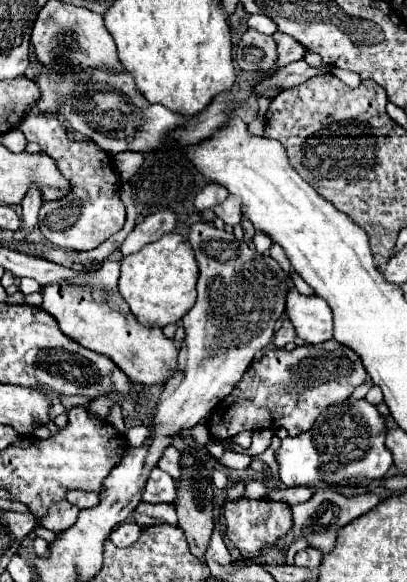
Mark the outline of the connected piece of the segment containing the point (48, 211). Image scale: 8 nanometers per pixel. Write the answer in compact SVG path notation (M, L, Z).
M37 115L25 117L19 125L27 141L35 141L41 145L61 171L61 175L71 183L71 191L63 195L59 201L45 201L39 211L39 229L47 241L63 249L89 251L99 247L111 235L121 231L125 223L125 205L119 197L121 181L115 173L115 165L111 165L111 155L103 153L95 143L71 141L65 137L65 127L53 115Z

